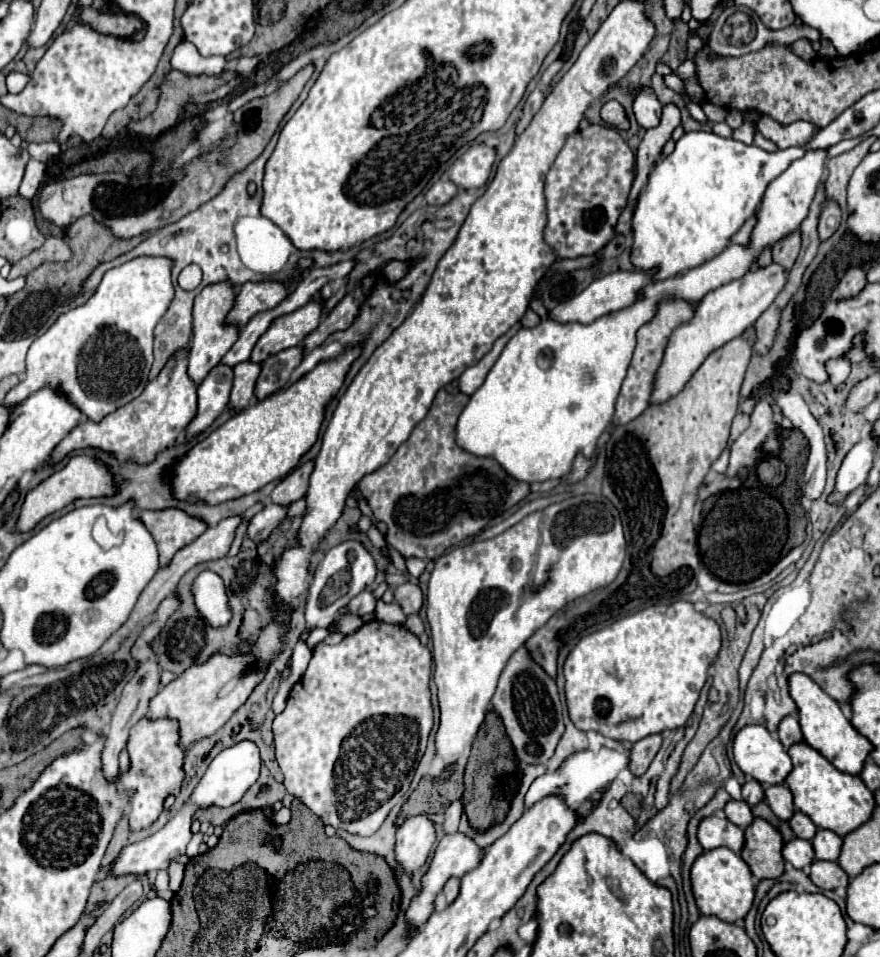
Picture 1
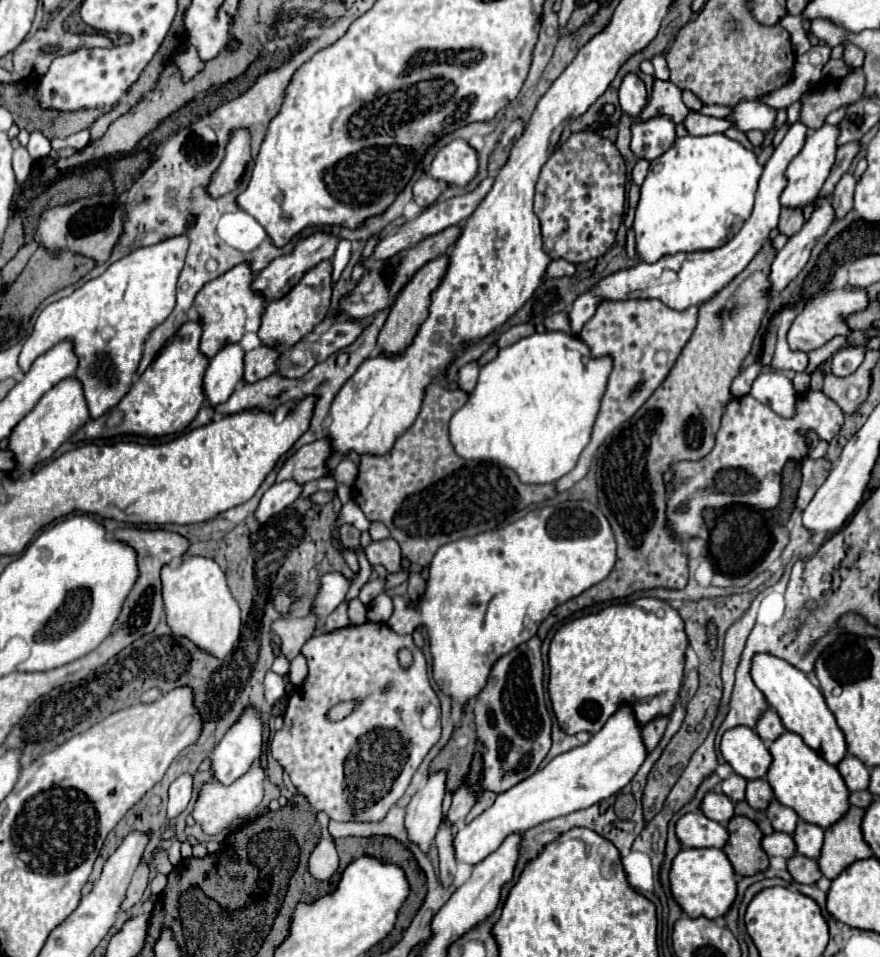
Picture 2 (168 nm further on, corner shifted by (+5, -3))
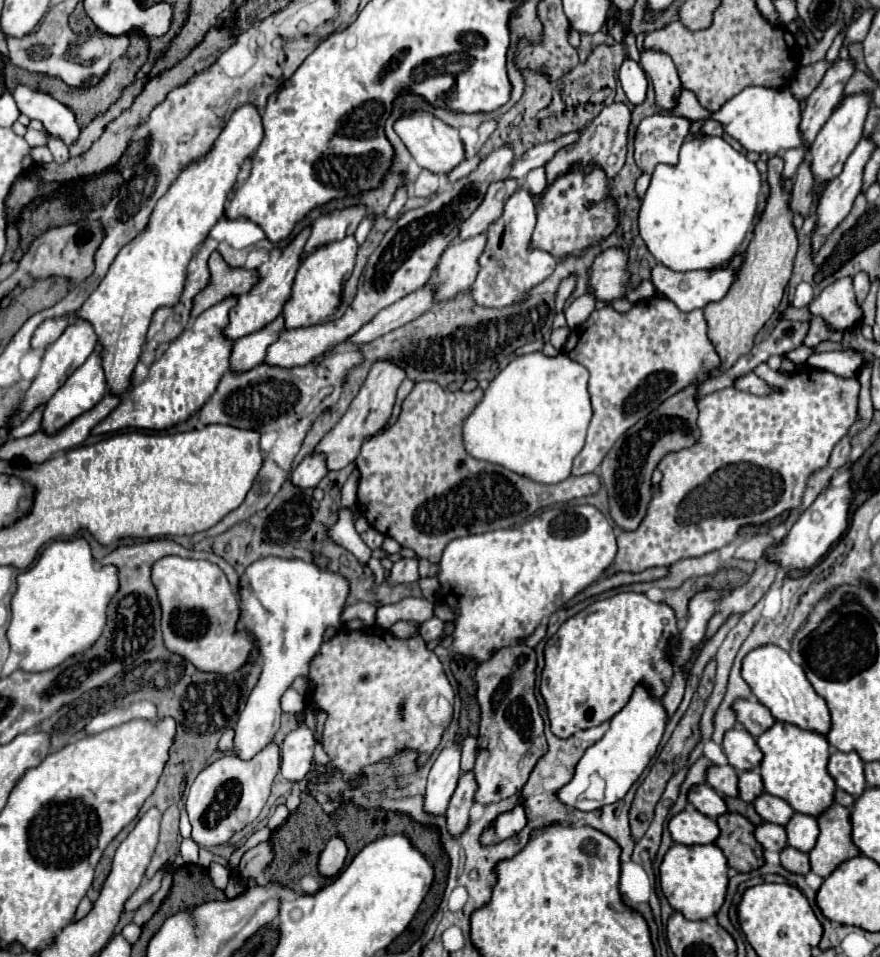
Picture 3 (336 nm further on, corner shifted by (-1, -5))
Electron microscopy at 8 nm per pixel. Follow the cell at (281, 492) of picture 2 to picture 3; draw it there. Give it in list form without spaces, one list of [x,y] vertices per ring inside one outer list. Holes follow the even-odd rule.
[[[308,455],[308,457],[304,457],[304,461],[290,473],[290,479],[292,479],[292,483],[296,483],[296,487],[300,487],[300,489],[310,489],[310,487],[316,487],[326,473],[328,473],[328,469],[326,469],[324,455]]]

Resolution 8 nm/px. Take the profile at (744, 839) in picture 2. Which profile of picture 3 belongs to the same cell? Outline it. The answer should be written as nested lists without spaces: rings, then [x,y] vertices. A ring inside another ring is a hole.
[[[726,813],[718,817],[716,823],[722,831],[716,845],[724,851],[730,867],[734,867],[738,873],[750,873],[764,865],[764,849],[754,837],[756,827],[746,817]]]

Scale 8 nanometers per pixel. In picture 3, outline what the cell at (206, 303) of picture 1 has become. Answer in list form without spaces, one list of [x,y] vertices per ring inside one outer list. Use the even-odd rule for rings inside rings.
[[[304,229],[288,247],[284,247],[284,249],[272,249],[270,255],[268,255],[268,259],[256,267],[258,281],[252,285],[252,291],[248,291],[244,295],[234,295],[236,305],[232,307],[230,321],[224,327],[224,331],[222,331],[226,339],[236,341],[236,339],[240,339],[244,335],[260,331],[268,323],[272,323],[272,319],[276,319],[282,313],[282,305],[286,303],[286,299],[290,297],[290,291],[292,291],[292,281],[294,281],[298,265],[300,265],[298,257],[300,257],[302,247],[304,247],[304,243],[308,239],[308,233],[310,233],[310,229]]]

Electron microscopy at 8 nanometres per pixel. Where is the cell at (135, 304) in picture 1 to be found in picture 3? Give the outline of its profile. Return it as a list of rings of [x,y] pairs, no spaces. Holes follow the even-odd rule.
[[[242,105],[234,111],[214,149],[204,161],[188,165],[168,193],[156,203],[148,227],[132,239],[114,259],[110,271],[84,305],[68,315],[46,319],[32,335],[32,349],[44,351],[54,343],[74,319],[88,321],[102,345],[102,369],[110,395],[124,395],[132,385],[132,373],[140,359],[148,327],[160,307],[174,307],[180,301],[186,283],[186,267],[194,249],[208,237],[210,229],[224,215],[228,193],[236,183],[240,165],[254,155],[262,141],[262,119],[254,105]]]

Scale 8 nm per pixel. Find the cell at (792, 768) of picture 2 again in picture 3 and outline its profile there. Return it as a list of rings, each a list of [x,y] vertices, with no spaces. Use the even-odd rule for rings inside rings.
[[[776,721],[774,727],[764,731],[756,743],[764,753],[764,759],[760,763],[760,775],[766,793],[788,801],[796,813],[804,813],[812,817],[832,807],[836,783],[828,775],[830,745],[824,735],[814,731],[804,731],[790,723]]]

